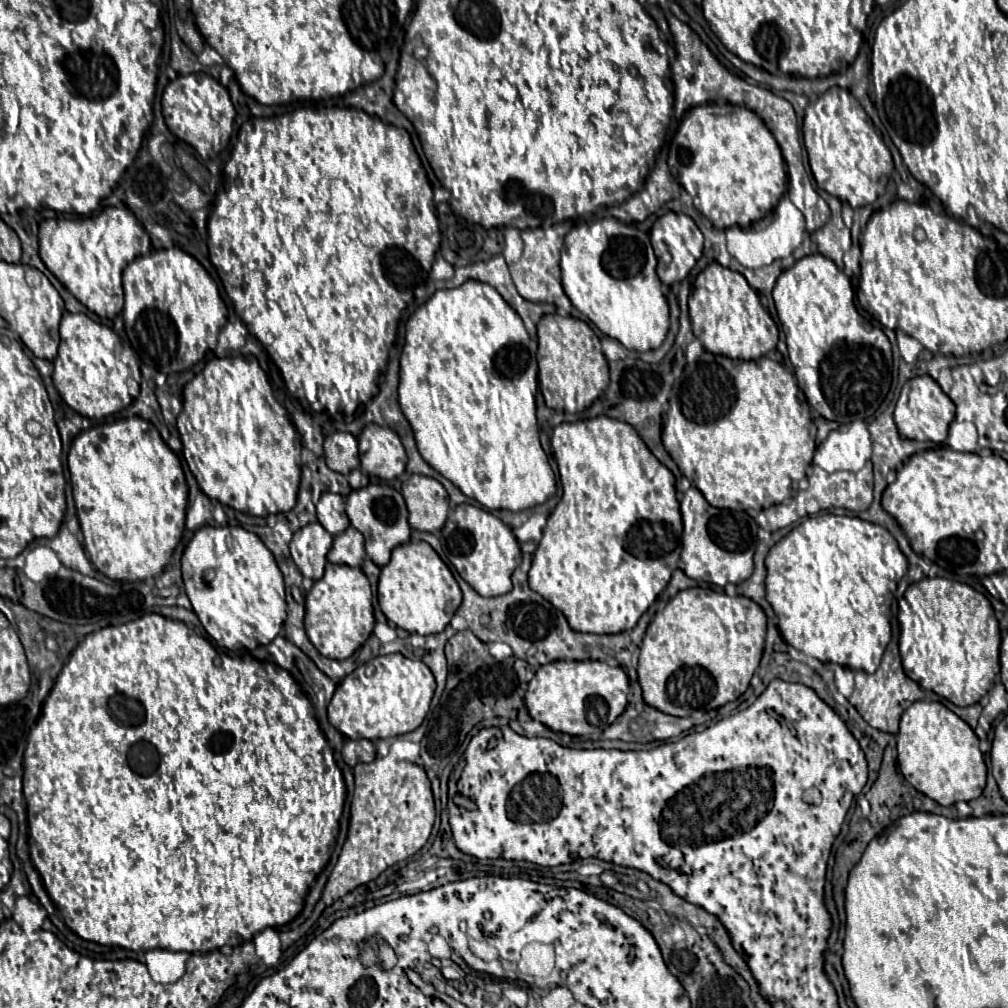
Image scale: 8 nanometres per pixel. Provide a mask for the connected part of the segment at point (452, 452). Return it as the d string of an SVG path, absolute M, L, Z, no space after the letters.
M465 281L453 289L439 289L435 291L407 321L405 325L405 347L401 353L401 369L399 369L399 405L403 415L407 417L417 449L421 457L443 477L447 477L455 487L459 487L467 497L477 499L487 509L507 509L507 511L523 511L535 505L545 503L557 491L553 469L547 461L547 455L539 443L539 425L535 417L535 395L537 395L537 361L535 355L529 351L529 335L523 325L523 319L511 309L503 297L499 297L497 289L481 283L481 281Z

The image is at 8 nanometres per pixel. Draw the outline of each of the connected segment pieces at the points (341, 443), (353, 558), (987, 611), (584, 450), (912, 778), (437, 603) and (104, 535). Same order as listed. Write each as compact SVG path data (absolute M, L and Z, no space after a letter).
M333 433L325 439L325 459L327 467L349 475L351 469L359 467L359 455L357 455L357 441L351 433Z
M349 527L341 535L335 535L333 547L327 553L327 559L337 565L349 565L349 567L359 567L365 559L365 547L363 547L363 535L355 529Z
M925 577L909 585L898 605L899 653L907 677L953 705L979 703L999 674L1001 635L989 599L965 583Z
M603 415L595 417L595 419L583 419L577 423L561 423L559 427L555 427L555 431L551 435L551 447L553 447L553 455L555 455L555 461L559 467L559 477L561 477L561 485L563 485L563 499L559 501L555 511L549 515L549 521L543 529L543 539L539 541L539 547L533 555L533 565L529 571L529 585L533 591L541 593L553 607L563 611L563 615L567 617L573 631L621 633L621 631L633 629L637 625L639 617L649 609L649 605L657 599L657 595L669 583L671 573L675 570L671 569L669 565L677 565L677 561L679 561L677 553L681 547L683 523L681 523L681 513L679 513L679 501L675 497L675 477L665 465L661 465L655 459L655 455L647 449L647 445L641 441L641 437L637 435L637 431L631 425L617 421L617 419L603 417Z
M915 701L903 713L903 723L899 725L897 733L897 761L905 781L911 783L923 795L927 795L929 799L937 801L939 805L955 805L957 801L977 799L985 789L987 767L983 761L983 753L979 749L977 735L963 719L959 719L939 701Z
M417 541L393 549L391 561L381 569L379 575L377 599L383 615L397 627L409 633L433 635L441 633L449 625L453 613L461 605L461 589L449 567L431 549L431 545Z
M131 417L125 421L95 425L73 441L67 465L77 517L83 531L83 545L97 571L115 581L159 577L171 561L173 549L185 529L188 490L179 457L165 445L153 423L141 417Z

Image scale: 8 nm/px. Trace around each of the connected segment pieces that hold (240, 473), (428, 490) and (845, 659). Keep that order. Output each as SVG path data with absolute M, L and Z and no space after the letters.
M253 355L211 359L205 369L185 385L182 404L177 430L183 445L183 457L207 497L255 517L287 513L295 507L301 481L301 445L289 413L277 403L265 371Z
M409 475L401 489L407 509L409 525L417 531L437 533L443 529L449 513L449 499L443 485L425 475Z
M824 512L797 525L771 547L767 559L767 601L777 615L781 637L797 651L823 663L839 663L849 669L873 673L891 641L891 599L899 580L907 573L907 559L893 535L859 517L839 517Z

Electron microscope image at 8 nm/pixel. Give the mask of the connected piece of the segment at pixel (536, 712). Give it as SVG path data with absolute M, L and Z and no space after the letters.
M557 660L541 665L529 683L525 703L529 715L553 731L569 735L601 733L627 707L629 679L621 667L609 667L605 661Z

